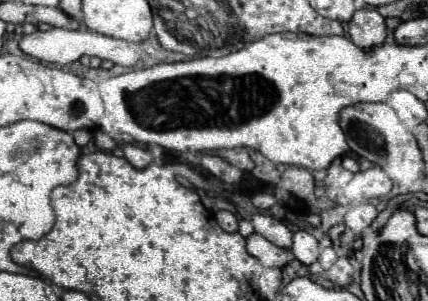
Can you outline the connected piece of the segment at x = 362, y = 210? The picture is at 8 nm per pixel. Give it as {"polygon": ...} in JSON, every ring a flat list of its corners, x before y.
{"polygon":[[361,203,361,205,353,205,349,209,349,213,345,215,345,225,349,229,353,229,355,233,361,233,363,229,367,229,373,219,377,217,377,209,371,203]]}

